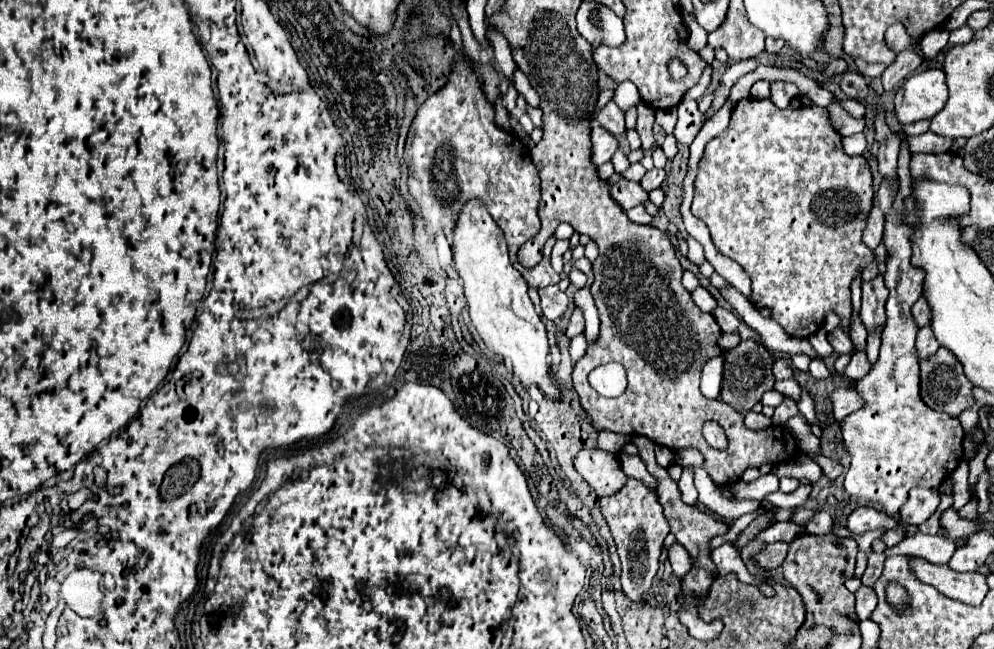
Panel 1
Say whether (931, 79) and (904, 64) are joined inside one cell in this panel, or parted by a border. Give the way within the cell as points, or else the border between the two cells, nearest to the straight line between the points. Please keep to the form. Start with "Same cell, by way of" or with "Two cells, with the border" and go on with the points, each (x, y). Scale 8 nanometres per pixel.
Two cells, with the border (897, 89), (899, 85), (903, 83), (903, 81), (906, 81), (911, 75), (913, 75), (913, 73), (918, 71)

